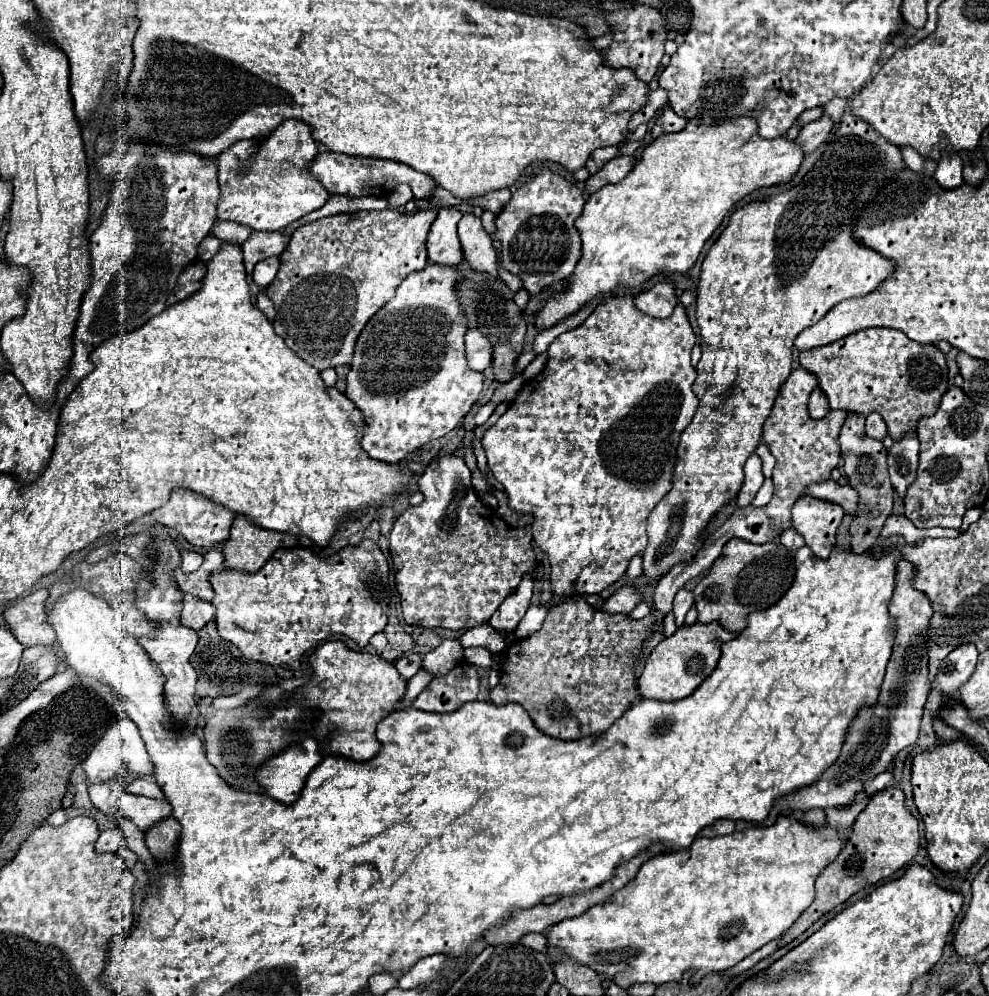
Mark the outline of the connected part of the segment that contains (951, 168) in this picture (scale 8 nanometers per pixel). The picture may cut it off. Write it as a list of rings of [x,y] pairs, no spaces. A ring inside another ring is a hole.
[[[943,153],[935,171],[935,179],[945,189],[963,185],[963,161],[957,153]]]

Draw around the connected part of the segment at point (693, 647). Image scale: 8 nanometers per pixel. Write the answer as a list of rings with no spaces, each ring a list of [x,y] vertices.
[[[695,623],[685,625],[675,631],[675,635],[663,639],[647,659],[647,665],[639,677],[639,689],[645,699],[657,701],[677,701],[689,697],[717,667],[721,657],[721,645],[733,639],[737,633],[725,629],[723,625],[713,623]]]

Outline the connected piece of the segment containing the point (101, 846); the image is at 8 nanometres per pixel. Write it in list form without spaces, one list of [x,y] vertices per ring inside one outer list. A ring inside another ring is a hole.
[[[107,829],[99,835],[97,843],[97,853],[117,853],[121,847],[125,847],[125,837],[123,837],[123,831],[121,829]]]

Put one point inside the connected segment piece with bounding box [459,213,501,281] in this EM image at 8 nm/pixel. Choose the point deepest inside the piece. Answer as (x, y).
(478, 249)

